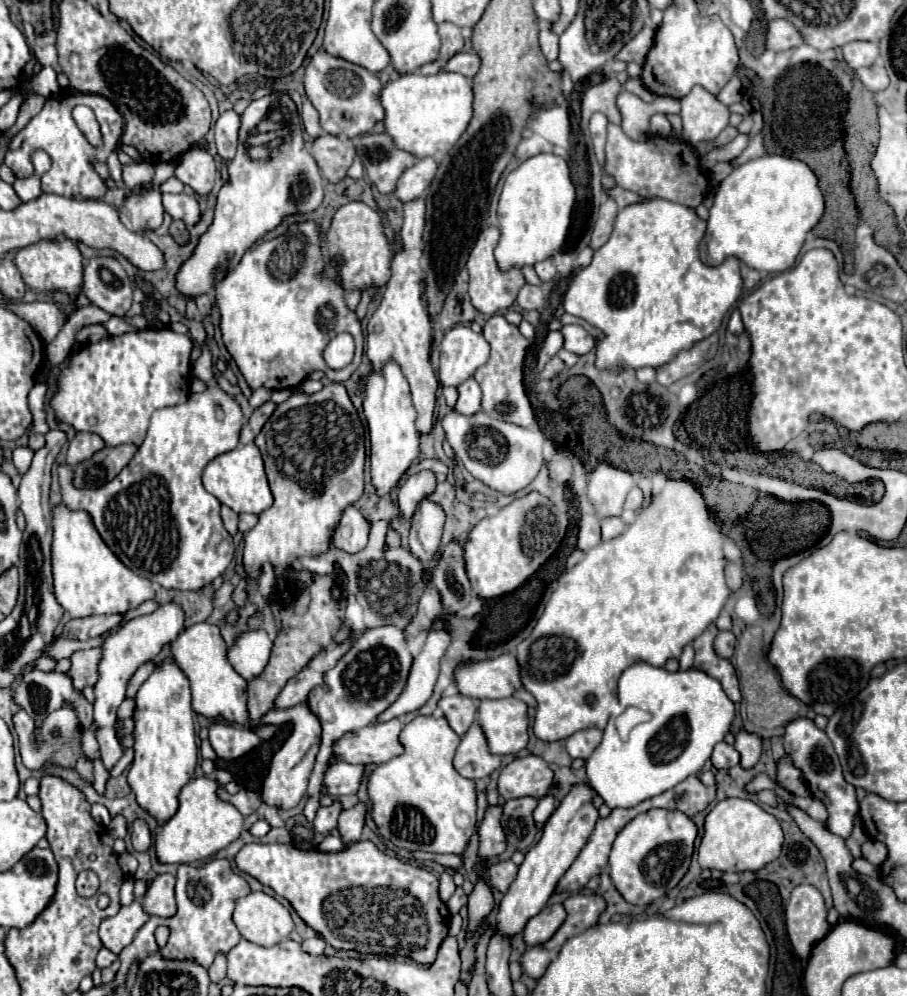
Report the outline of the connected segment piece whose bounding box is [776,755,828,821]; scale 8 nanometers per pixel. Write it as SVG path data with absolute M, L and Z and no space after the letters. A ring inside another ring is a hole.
M784 755L778 761L776 781L784 791L794 795L796 805L802 807L810 817L814 817L816 821L824 821L824 817L828 817L828 811L824 809L824 805L820 805L820 801L816 801L812 797L812 793L808 793L808 787L804 783L804 775L800 773L800 769L796 769L796 765L792 765L792 757Z

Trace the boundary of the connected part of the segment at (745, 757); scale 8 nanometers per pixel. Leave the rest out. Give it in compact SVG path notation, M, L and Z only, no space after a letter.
M740 729L740 731L736 733L736 743L734 743L734 747L736 747L736 751L740 753L740 757L742 757L740 763L742 763L744 767L752 767L752 765L758 763L760 753L762 753L762 741L760 741L758 735L748 733L746 729Z

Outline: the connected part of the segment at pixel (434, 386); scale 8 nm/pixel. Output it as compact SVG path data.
M412 199L404 203L404 225L400 231L404 249L394 255L392 259L392 277L386 283L386 289L382 293L380 305L376 313L368 321L368 347L366 355L372 361L374 369L384 369L388 361L396 361L404 373L404 377L410 383L412 389L412 401L418 411L416 429L420 435L432 433L434 427L434 407L436 407L436 391L438 391L438 379L432 367L432 341L434 331L428 319L428 311L422 305L422 267L420 267L420 243L424 233L424 221L426 221L426 205L424 199Z

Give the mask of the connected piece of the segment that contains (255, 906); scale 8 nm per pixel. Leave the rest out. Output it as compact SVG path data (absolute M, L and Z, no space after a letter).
M250 893L236 903L234 923L240 935L256 945L272 947L294 929L290 911L266 893Z

